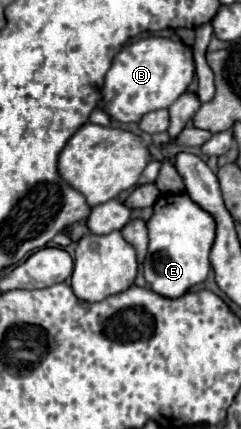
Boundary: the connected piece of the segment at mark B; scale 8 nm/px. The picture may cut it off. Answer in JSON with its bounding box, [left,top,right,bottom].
[102,36,194,122]

